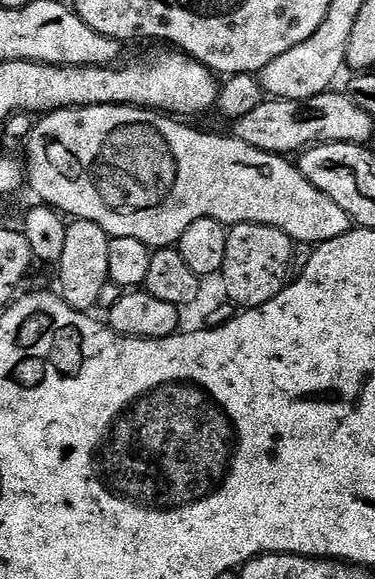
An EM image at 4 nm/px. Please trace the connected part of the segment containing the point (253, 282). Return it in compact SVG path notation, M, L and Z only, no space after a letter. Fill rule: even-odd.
M235 224L227 231L228 246L224 250L224 266L221 273L227 287L227 298L231 305L239 304L239 309L258 308L264 302L273 300L288 283L290 259L294 256L296 244L282 229L262 224Z

